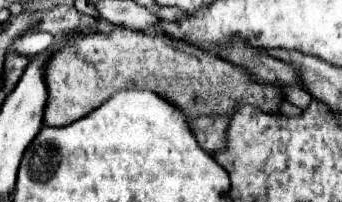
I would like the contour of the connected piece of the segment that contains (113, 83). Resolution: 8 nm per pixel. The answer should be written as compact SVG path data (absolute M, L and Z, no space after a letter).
M119 26L107 34L93 32L93 36L75 36L75 40L63 46L47 64L45 80L49 100L45 126L67 126L99 108L99 104L119 90L149 88L185 112L205 152L221 152L227 146L229 114L233 116L243 104L279 114L279 104L285 100L279 86L259 84L245 68L199 46L193 46L193 54L175 46L179 44L163 34L135 32Z

